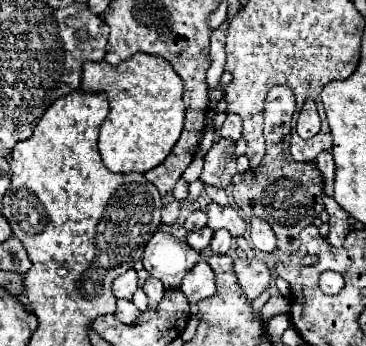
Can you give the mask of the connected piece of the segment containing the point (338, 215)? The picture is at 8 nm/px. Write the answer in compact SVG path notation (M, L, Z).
M324 194L324 206L326 206L326 212L330 214L330 220L328 220L330 232L328 232L328 238L326 238L326 240L328 240L330 246L340 248L342 242L344 242L344 238L346 238L346 234L350 232L348 212L344 212L344 210L338 206L338 202L336 202L334 198L326 196L326 194Z

